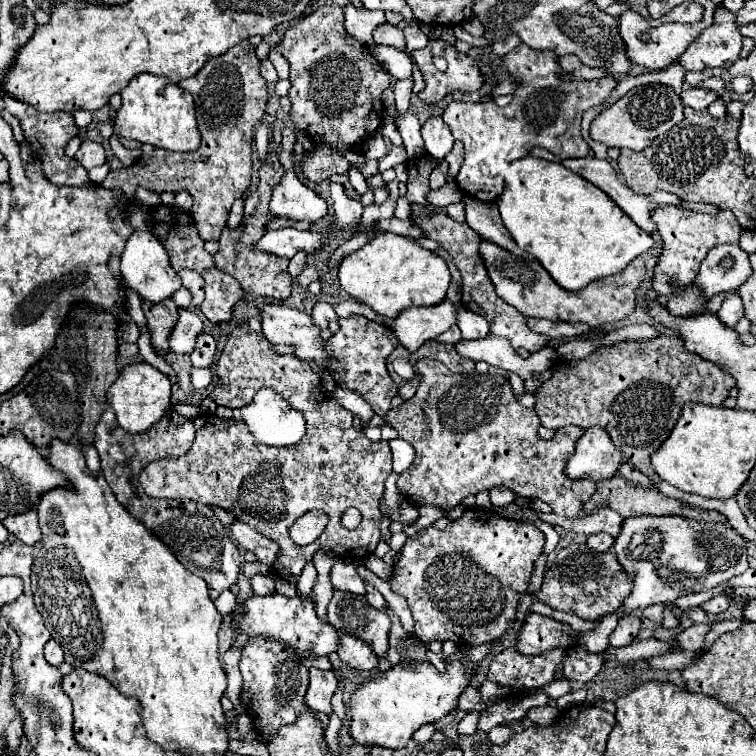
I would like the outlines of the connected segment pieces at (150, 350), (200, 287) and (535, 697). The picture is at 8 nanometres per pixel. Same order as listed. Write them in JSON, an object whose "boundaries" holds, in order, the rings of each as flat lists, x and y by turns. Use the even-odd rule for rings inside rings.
{"boundaries":[[[142,330,142,336,138,338,138,348,140,348,140,354,142,354,142,358,148,362,148,364,152,364,154,368,158,368,160,372,164,372,164,374,168,374,170,378,172,378,172,382,176,382,176,374,174,374,174,370,164,362,164,358,160,358,158,354,154,354,156,350,154,350,154,346,152,346,152,340,148,338,150,334,146,332,144,334,144,330]],[[178,270,178,276,182,278,182,284,184,288,188,288,192,292,192,304,194,306,200,306,202,300,204,300,204,280,198,272,194,270]],[[532,690,528,694,524,694,522,698,518,698,516,702,498,702,486,708,486,712,480,716,478,722,478,730,492,730,494,726,506,724,506,722,518,722,524,718,526,710,534,708,534,706,544,706,548,702,548,696,542,696,542,690]]]}

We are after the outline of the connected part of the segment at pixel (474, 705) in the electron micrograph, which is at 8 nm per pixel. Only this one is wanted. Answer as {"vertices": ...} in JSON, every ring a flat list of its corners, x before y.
{"vertices":[[468,686,458,698,458,710,464,710,464,712,478,710,478,712,482,712,484,708,486,708,486,704,482,702,480,692,476,688,472,688,472,686]]}

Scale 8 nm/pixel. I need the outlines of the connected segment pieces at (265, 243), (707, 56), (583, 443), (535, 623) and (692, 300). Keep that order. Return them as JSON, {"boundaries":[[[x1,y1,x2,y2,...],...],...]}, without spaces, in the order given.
{"boundaries":[[[280,228,274,232,266,232,256,244,252,244,252,250,276,254,280,258,292,258,298,250,314,252,322,246,322,236,316,232,300,232,296,228]],[[718,6,714,12,714,24,708,26,700,40,694,40,690,48,680,56,680,64,686,70,704,70,734,62,742,52,742,34,738,30,736,14]],[[588,428,576,442,576,452,566,464,566,476,572,480,606,480,616,476,622,464,620,450,612,444,610,436,602,428]],[[530,614,520,632,518,632,518,644,516,650,520,654,540,654,548,648,556,646,570,646,574,644,574,638,578,640,578,634,564,622,558,622,550,616,542,614]],[[688,288,682,294,670,298,666,302,666,310,672,316,692,316,696,312,700,312,706,304,706,298,696,290,696,288]]]}

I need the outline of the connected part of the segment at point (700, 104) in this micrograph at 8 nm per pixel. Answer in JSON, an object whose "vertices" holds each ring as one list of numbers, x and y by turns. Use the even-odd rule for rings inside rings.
{"vertices":[[688,88,680,94,680,98,684,106,690,106,694,110,706,110,708,104,718,98,718,92,704,90,704,88]]}

